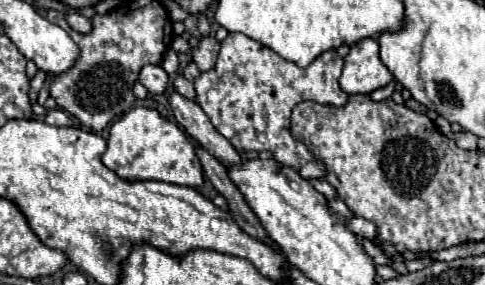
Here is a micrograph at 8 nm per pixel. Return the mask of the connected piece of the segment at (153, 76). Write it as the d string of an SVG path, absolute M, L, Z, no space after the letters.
M147 64L139 74L139 82L149 90L149 94L165 94L169 88L169 76L161 66Z

